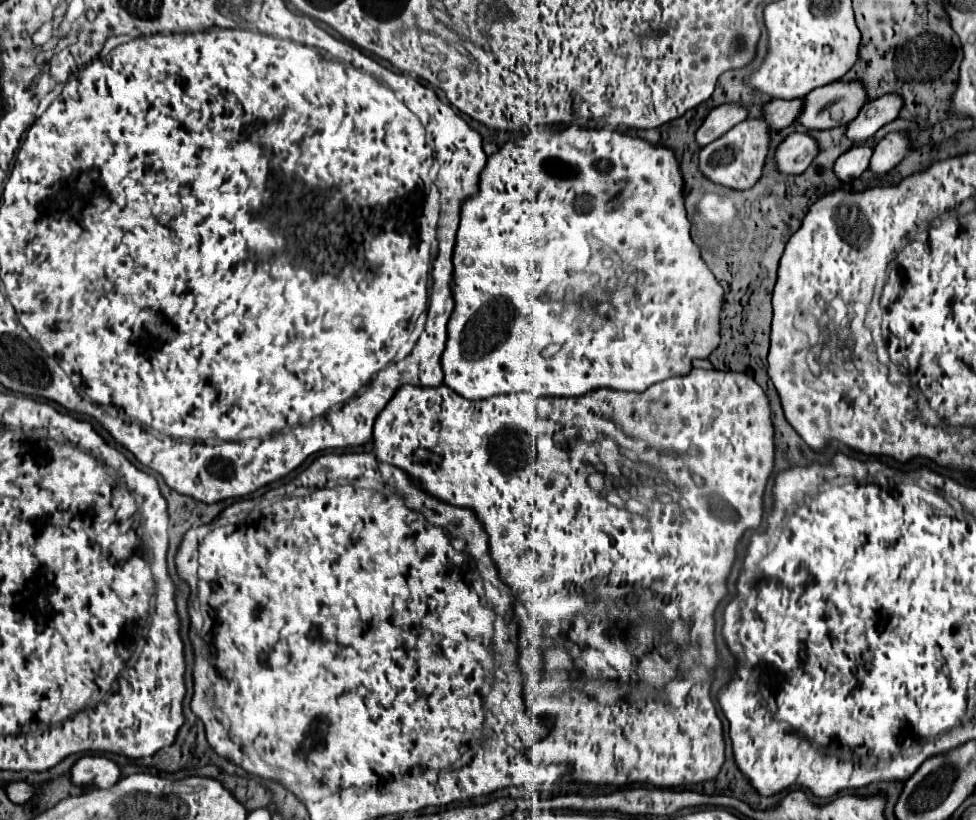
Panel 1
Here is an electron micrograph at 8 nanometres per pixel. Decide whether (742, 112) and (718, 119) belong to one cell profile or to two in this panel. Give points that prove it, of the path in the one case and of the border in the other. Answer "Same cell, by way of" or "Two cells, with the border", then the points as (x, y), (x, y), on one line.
Same cell, by way of (730, 115)

